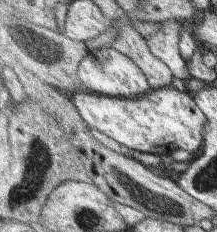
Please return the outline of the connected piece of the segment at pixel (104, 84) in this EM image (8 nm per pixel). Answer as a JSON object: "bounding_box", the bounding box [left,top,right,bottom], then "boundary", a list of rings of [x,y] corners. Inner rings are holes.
{"bounding_box":[77,46,150,99],"boundary":[[[113,46],[89,51],[77,69],[79,86],[86,87],[88,91],[102,95],[112,95],[115,97],[126,97],[127,99],[138,98],[150,92],[150,82],[145,77],[142,68],[132,57],[116,50]]]}

